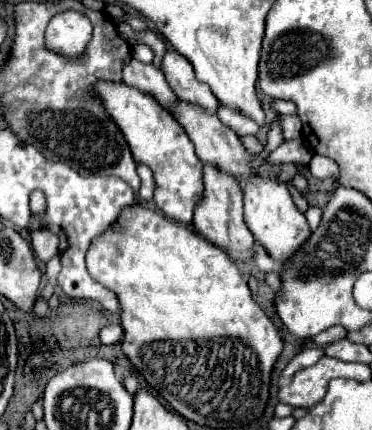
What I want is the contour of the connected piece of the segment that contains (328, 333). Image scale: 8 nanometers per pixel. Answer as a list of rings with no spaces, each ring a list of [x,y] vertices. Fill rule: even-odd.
[[[331,326],[331,328],[315,334],[311,340],[313,340],[317,346],[327,346],[327,344],[333,344],[333,342],[345,338],[345,336],[347,336],[347,330],[345,330],[343,326]]]

